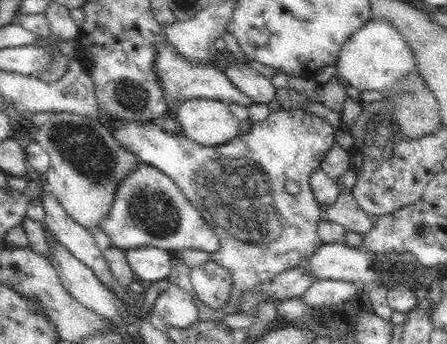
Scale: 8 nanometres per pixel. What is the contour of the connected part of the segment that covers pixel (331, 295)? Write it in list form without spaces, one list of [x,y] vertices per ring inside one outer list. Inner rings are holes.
[[[321,279],[313,281],[298,298],[307,307],[317,309],[337,305],[359,295],[362,295],[362,291],[358,284],[345,280]]]

